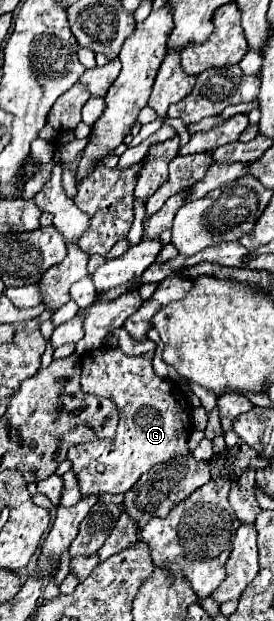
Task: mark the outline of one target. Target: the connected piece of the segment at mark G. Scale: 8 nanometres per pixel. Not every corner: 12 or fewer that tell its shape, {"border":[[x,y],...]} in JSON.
{"border":[[153,352],[81,356],[81,390],[113,400],[113,440],[81,444],[81,496],[125,494],[189,454],[191,408]]}

